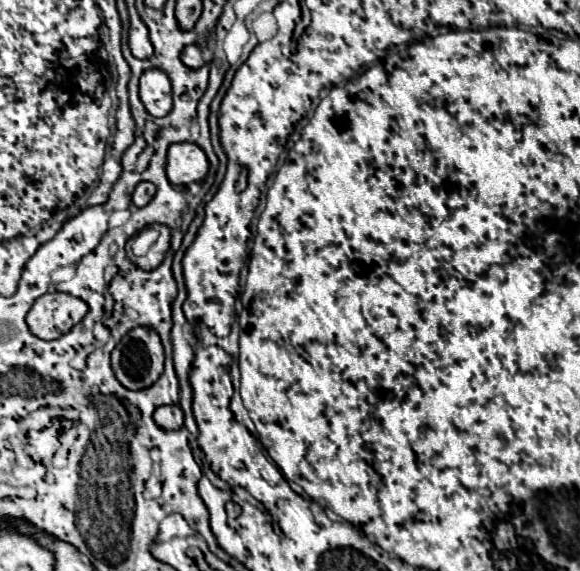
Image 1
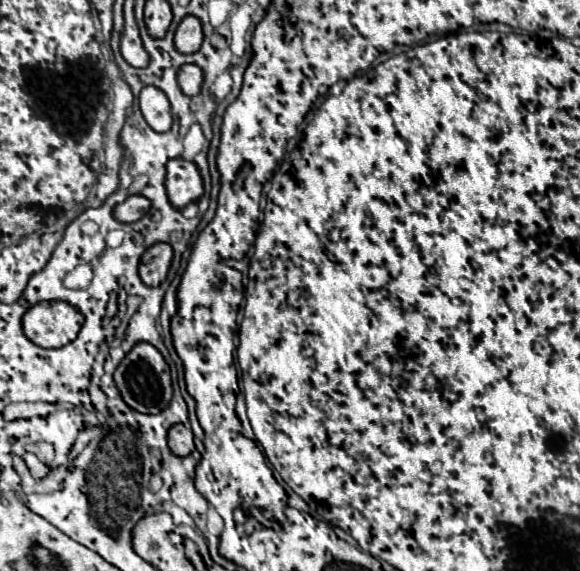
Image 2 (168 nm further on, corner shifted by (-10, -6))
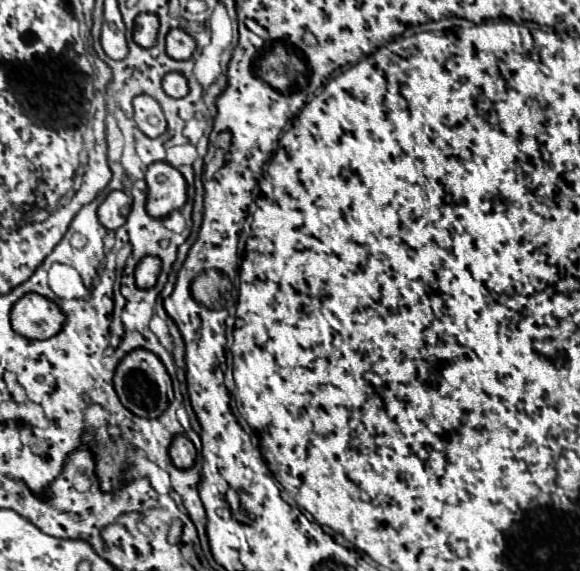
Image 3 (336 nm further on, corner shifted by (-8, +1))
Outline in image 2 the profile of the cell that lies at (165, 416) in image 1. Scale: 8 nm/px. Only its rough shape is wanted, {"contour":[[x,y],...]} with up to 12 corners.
{"contour":[[183,424],[169,430],[169,448],[175,456],[195,450],[193,432]]}

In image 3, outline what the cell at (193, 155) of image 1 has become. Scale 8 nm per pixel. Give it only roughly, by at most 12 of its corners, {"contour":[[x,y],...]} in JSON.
{"contour":[[167,161],[145,173],[149,215],[185,205],[187,181]]}

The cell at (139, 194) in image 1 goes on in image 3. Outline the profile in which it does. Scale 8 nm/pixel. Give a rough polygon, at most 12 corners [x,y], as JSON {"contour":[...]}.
{"contour":[[111,191],[99,205],[99,221],[107,229],[125,223],[133,197]]}

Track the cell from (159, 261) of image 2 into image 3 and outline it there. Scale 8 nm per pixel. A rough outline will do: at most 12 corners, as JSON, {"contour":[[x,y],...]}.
{"contour":[[145,255],[135,269],[141,289],[153,287],[161,271],[155,255]]}

